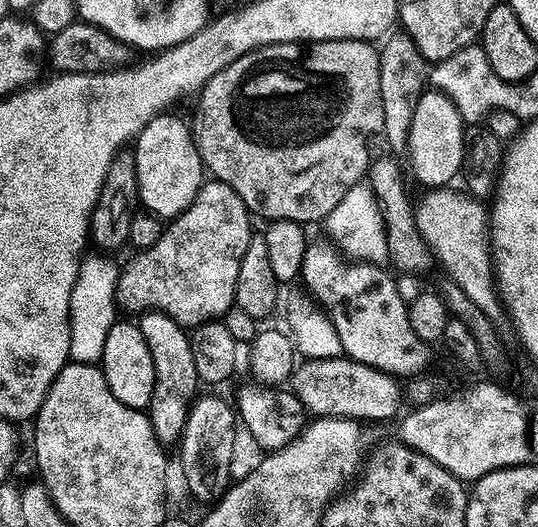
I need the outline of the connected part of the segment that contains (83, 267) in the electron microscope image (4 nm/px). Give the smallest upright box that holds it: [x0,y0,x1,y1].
[70,256,121,365]

